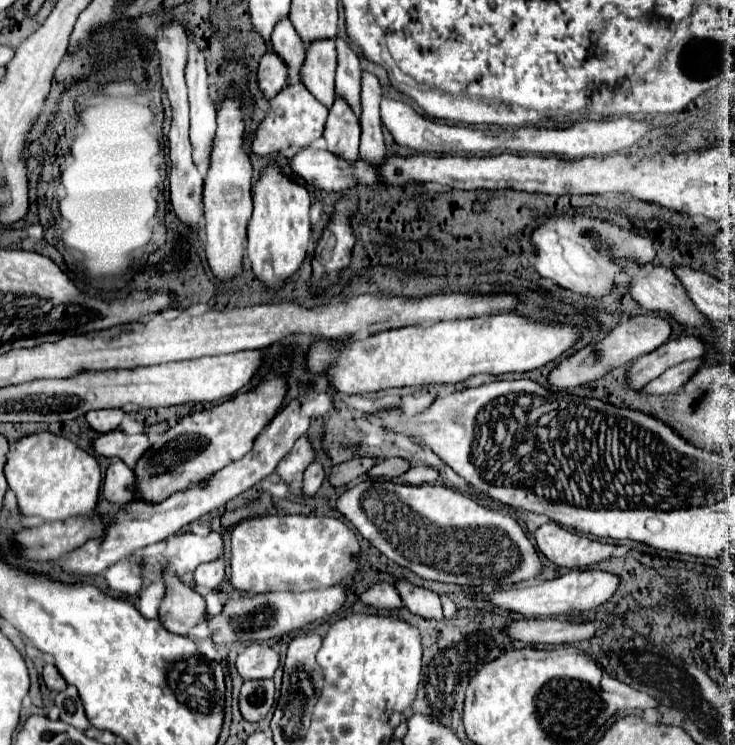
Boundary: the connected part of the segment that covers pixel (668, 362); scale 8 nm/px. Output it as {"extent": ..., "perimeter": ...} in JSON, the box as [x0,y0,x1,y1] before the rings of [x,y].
{"extent":[626,337,706,391],"perimeter":[[[680,337],[674,341],[666,341],[662,347],[644,355],[642,359],[634,361],[632,367],[628,367],[626,371],[628,389],[638,391],[648,381],[662,375],[666,369],[680,365],[684,361],[690,361],[690,359],[702,357],[704,351],[706,351],[706,345],[696,337]]]}

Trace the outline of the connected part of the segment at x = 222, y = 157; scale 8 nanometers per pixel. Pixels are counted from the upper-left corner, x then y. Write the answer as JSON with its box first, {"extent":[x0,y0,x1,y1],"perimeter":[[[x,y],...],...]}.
{"extent":[204,93,252,283],"perimeter":[[[232,93],[228,99],[224,99],[218,105],[218,131],[214,139],[210,169],[204,179],[204,219],[206,219],[206,259],[210,265],[210,271],[220,283],[230,283],[242,273],[242,259],[246,257],[246,227],[252,215],[252,165],[250,165],[250,153],[244,145],[244,119],[242,119],[242,105],[244,101]]]}

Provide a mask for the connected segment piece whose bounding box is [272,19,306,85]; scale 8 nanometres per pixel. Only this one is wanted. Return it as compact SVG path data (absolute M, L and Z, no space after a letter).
M284 19L276 25L276 29L272 33L272 49L286 63L286 67L290 67L288 85L302 83L300 71L302 71L302 63L306 59L306 49L288 19Z

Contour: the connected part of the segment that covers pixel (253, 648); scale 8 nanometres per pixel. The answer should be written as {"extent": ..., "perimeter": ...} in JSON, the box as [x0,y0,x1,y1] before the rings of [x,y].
{"extent":[236,643,280,679],"perimeter":[[[252,643],[236,659],[236,669],[242,679],[270,679],[278,667],[280,653],[266,643]]]}

